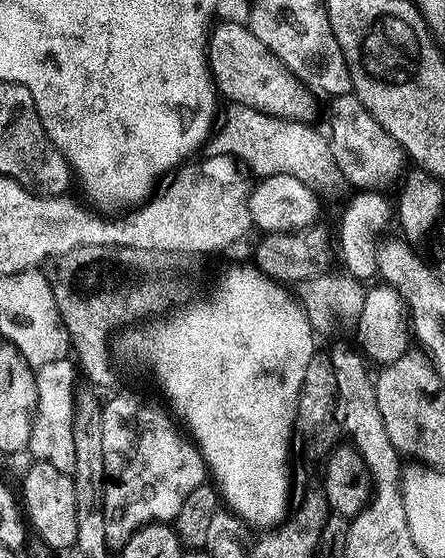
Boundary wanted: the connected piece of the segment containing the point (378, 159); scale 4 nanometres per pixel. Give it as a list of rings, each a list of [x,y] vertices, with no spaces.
[[[357,94],[337,95],[333,101],[335,121],[331,131],[329,130],[329,138],[337,165],[343,170],[344,180],[357,187],[387,187],[395,182],[398,184],[405,175],[403,144],[383,128],[373,117],[373,113],[369,113]]]

